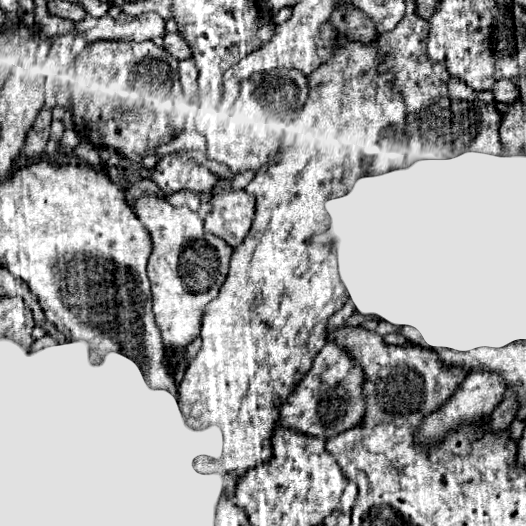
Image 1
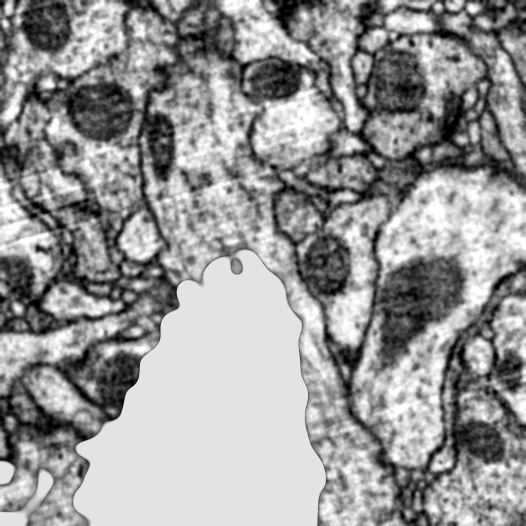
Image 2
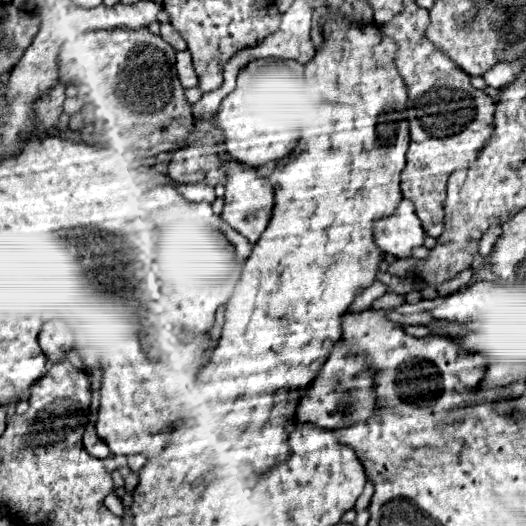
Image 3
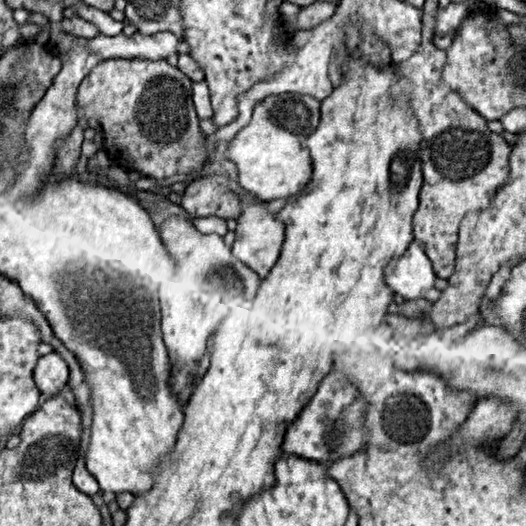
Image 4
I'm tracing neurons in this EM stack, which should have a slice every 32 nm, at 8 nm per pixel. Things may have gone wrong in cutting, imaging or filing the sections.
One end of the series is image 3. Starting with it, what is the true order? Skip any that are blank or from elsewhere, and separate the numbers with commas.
3, 4, 1, 2

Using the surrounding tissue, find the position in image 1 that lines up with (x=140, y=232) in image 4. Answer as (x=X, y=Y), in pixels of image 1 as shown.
(x=112, y=207)

